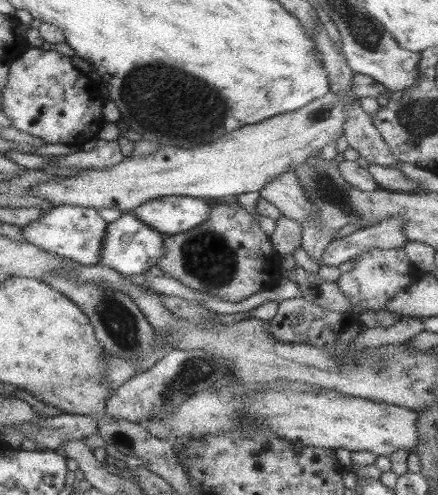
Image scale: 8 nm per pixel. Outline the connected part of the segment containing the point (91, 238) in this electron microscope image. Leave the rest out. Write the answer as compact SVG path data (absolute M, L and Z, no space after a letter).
M63 205L44 212L37 220L24 225L22 229L24 240L41 250L79 264L93 266L100 264L107 225L108 222L100 217L97 209Z

